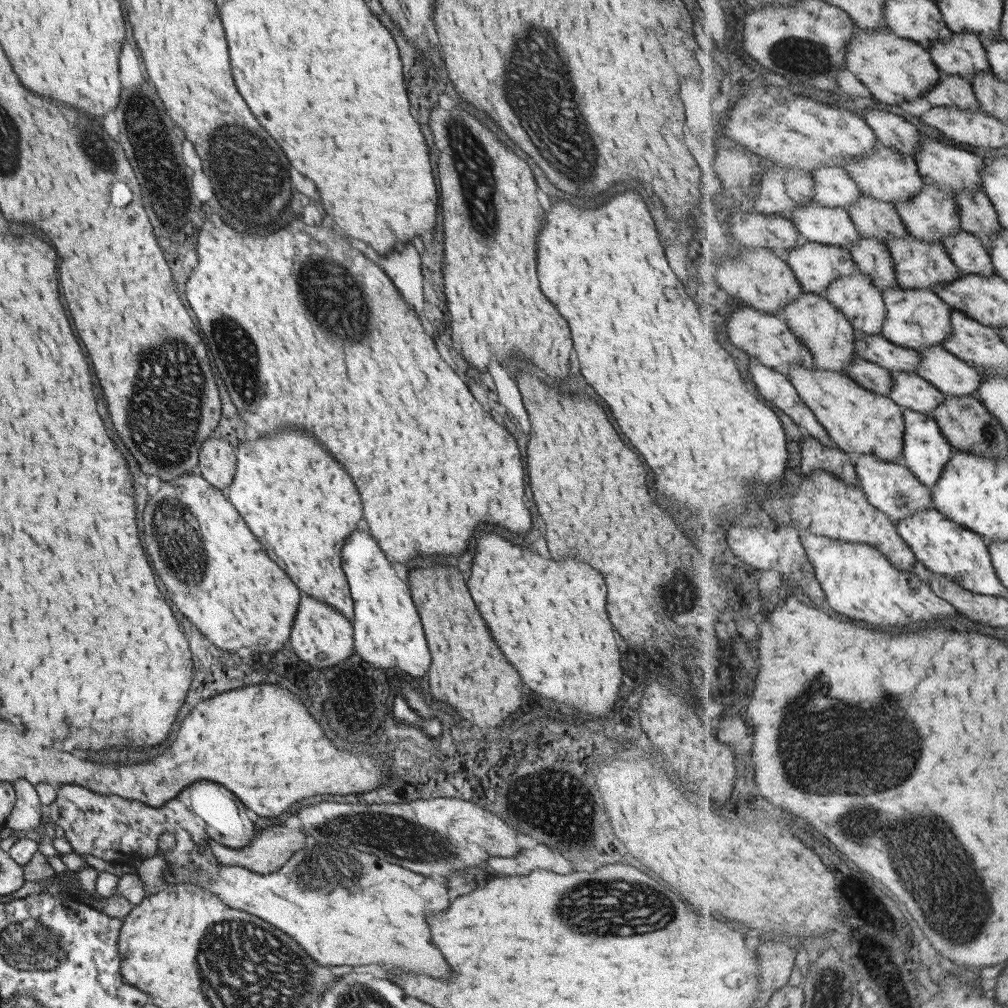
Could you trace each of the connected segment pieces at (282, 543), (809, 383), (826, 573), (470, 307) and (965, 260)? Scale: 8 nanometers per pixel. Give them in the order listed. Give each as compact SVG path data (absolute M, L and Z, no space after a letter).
M284 430L276 436L260 438L254 444L247 438L236 448L237 471L224 494L301 594L334 606L352 622L353 598L341 562L342 546L362 520L358 490L344 468L312 436L300 430Z
M803 364L791 365L787 373L808 406L819 415L820 422L828 429L837 446L844 451L852 456L875 454L896 463L905 454L907 418L904 407L891 396L864 388L850 373L820 368L810 370Z
M807 525L800 528L803 543L827 594L828 604L837 612L882 628L898 628L900 632L910 626L954 618L959 613L957 606L942 598L930 584L922 584L913 571L896 568L879 548L863 542L846 542L814 534Z
M454 105L452 110L432 110L430 128L434 142L440 148L438 182L446 232L442 241L446 246L444 254L448 262L443 270L443 279L450 311L452 342L461 346L457 351L461 351L464 361L479 371L486 371L492 361L504 366L504 362L510 358L521 358L524 363L530 362L550 374L548 378L554 384L564 382L570 372L572 338L568 323L564 322L538 286L536 248L539 232L545 225L545 210L538 201L537 183L530 166L506 145L500 144L496 136L464 108Z
M963 229L959 234L945 238L944 243L955 263L967 274L995 276L998 273L992 252L979 236Z

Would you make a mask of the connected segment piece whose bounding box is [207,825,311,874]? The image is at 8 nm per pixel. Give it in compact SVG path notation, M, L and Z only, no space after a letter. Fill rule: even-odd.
M297 825L294 829L289 826L286 829L282 826L266 828L261 834L254 836L252 842L242 849L230 849L213 840L208 840L207 846L222 865L241 866L258 874L270 874L284 866L296 852L310 842L308 835Z

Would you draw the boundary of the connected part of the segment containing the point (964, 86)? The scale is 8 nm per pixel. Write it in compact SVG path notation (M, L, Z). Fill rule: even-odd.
M943 73L939 82L925 97L934 107L955 106L962 110L981 110L973 81L966 80L960 74Z

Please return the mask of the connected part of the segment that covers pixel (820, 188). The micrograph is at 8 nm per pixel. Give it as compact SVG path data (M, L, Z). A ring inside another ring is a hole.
M825 166L814 170L817 180L815 200L822 206L841 206L849 209L857 200L863 197L863 190L845 167Z

